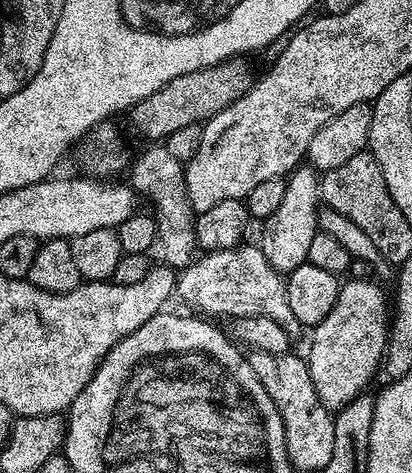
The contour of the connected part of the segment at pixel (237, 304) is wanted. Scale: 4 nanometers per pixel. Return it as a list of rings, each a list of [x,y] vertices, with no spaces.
[[[241,246],[209,252],[201,255],[189,268],[179,273],[174,289],[190,307],[205,308],[214,316],[261,316],[270,318],[282,326],[289,341],[296,342],[302,333],[302,325],[290,311],[290,302],[286,298],[285,277],[266,262],[266,254],[258,246]]]

